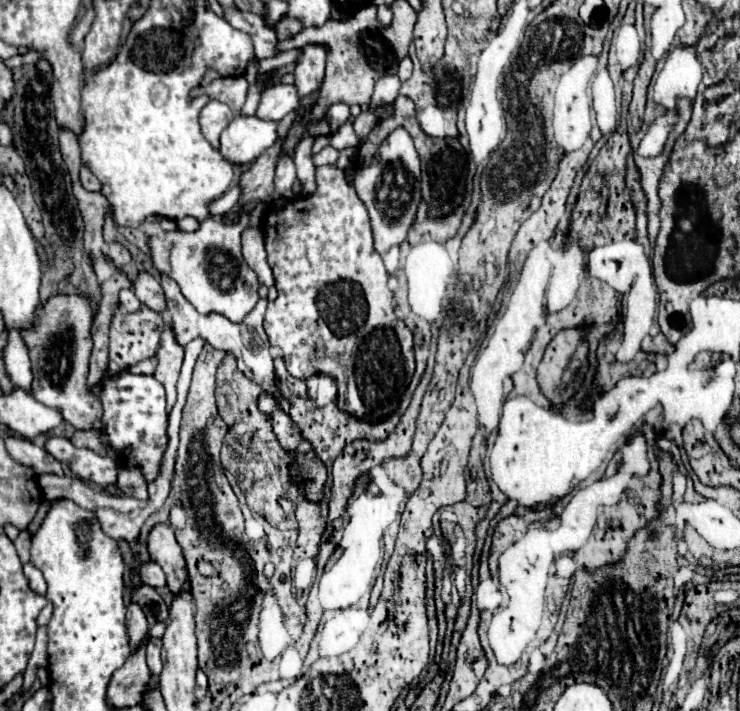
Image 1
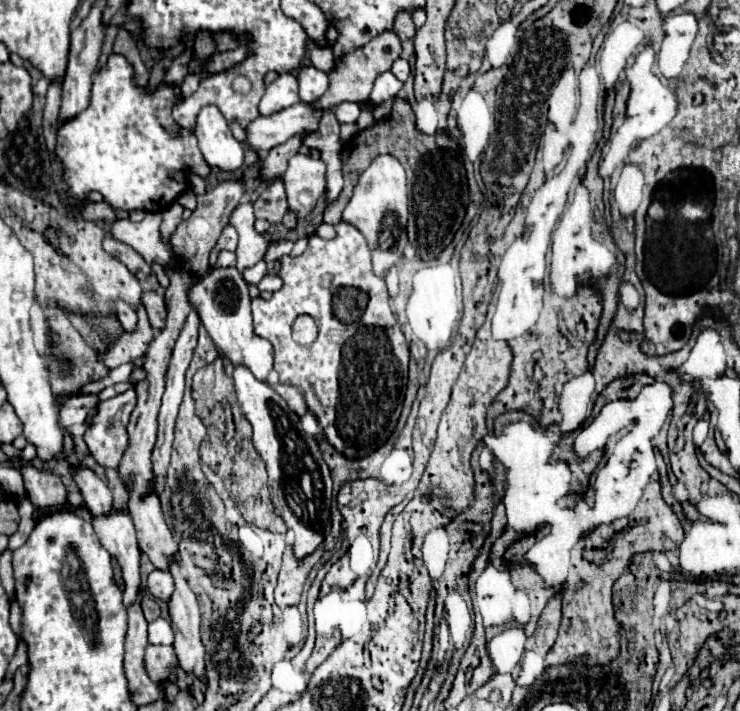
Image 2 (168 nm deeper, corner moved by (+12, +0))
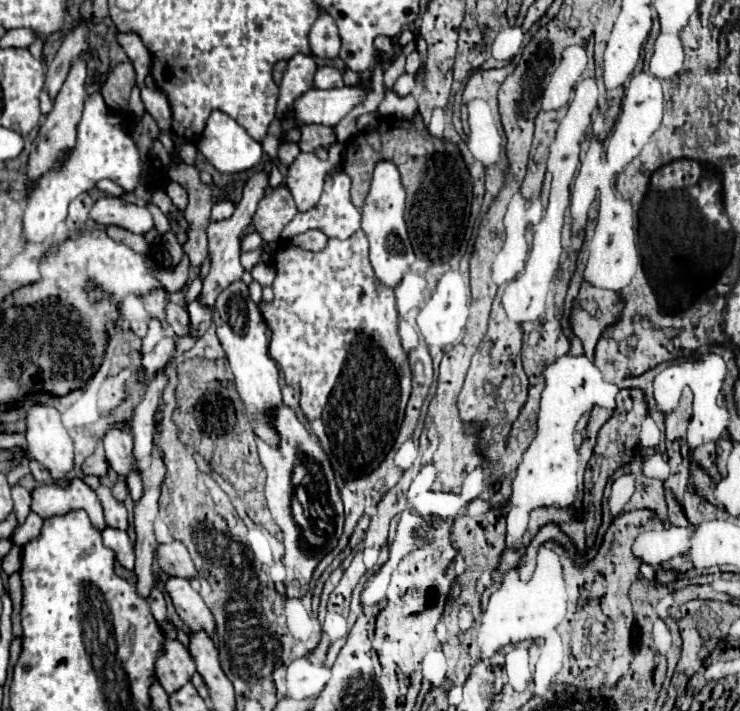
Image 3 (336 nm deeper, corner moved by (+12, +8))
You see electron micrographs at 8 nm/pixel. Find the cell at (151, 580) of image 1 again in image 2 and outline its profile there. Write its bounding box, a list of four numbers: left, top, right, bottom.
[148,570,172,602]

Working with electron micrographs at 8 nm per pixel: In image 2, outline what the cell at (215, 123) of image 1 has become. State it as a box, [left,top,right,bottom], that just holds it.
[194,106,244,170]

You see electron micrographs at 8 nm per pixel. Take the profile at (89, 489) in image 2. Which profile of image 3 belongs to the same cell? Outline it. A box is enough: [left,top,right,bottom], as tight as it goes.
[98,486,128,530]

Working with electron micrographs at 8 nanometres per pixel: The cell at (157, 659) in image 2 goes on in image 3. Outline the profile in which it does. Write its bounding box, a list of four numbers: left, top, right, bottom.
[156,640,196,694]

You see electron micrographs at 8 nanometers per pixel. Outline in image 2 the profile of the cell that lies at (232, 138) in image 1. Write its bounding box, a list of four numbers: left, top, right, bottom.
[246,102,322,152]

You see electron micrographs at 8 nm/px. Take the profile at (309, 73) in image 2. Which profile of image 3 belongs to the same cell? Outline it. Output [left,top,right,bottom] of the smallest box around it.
[314,66,344,88]

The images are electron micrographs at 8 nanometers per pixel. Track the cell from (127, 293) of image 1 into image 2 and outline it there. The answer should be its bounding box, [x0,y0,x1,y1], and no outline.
[116,300,136,330]

